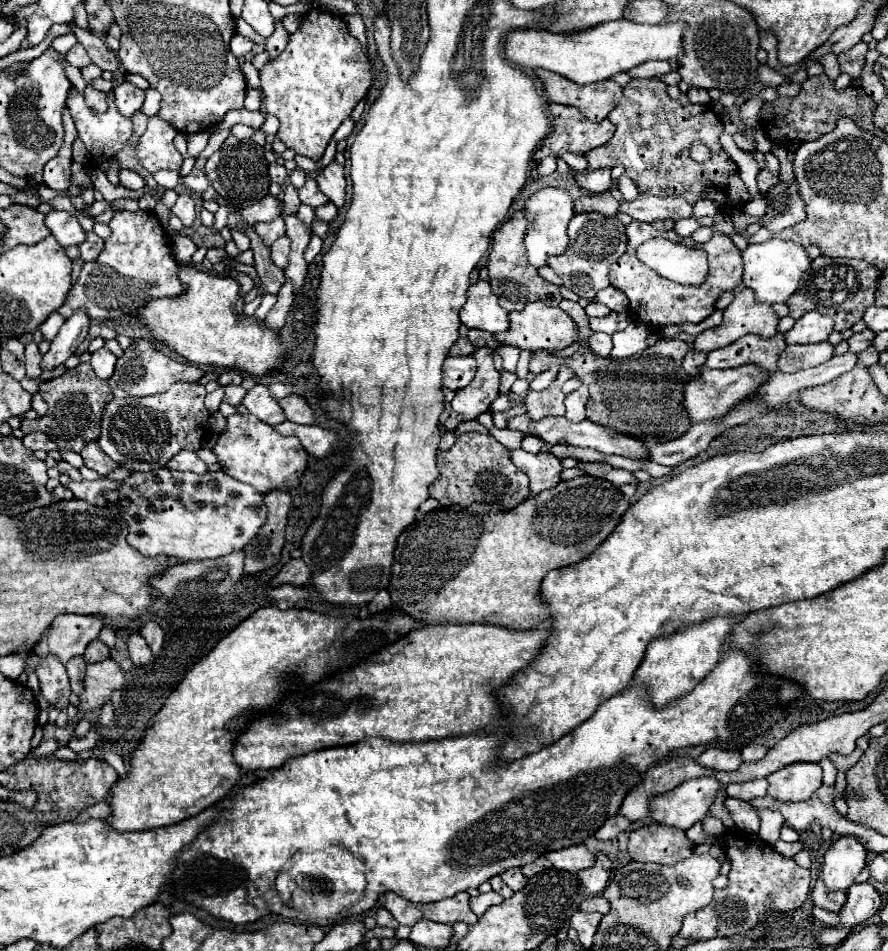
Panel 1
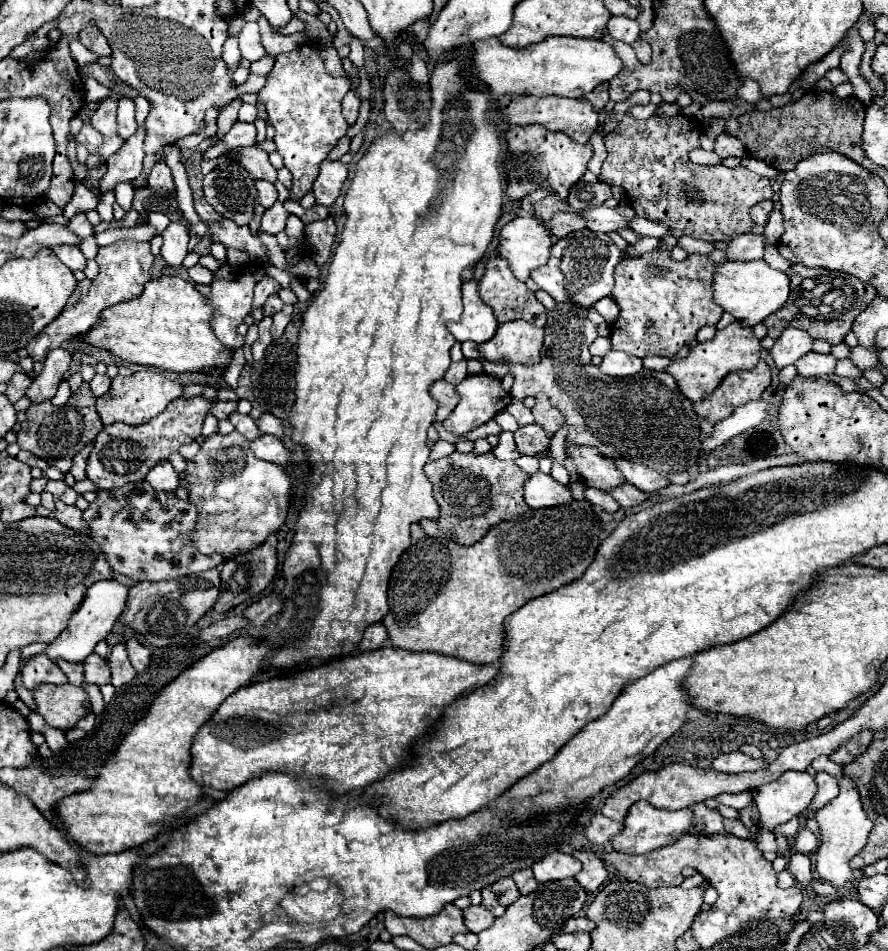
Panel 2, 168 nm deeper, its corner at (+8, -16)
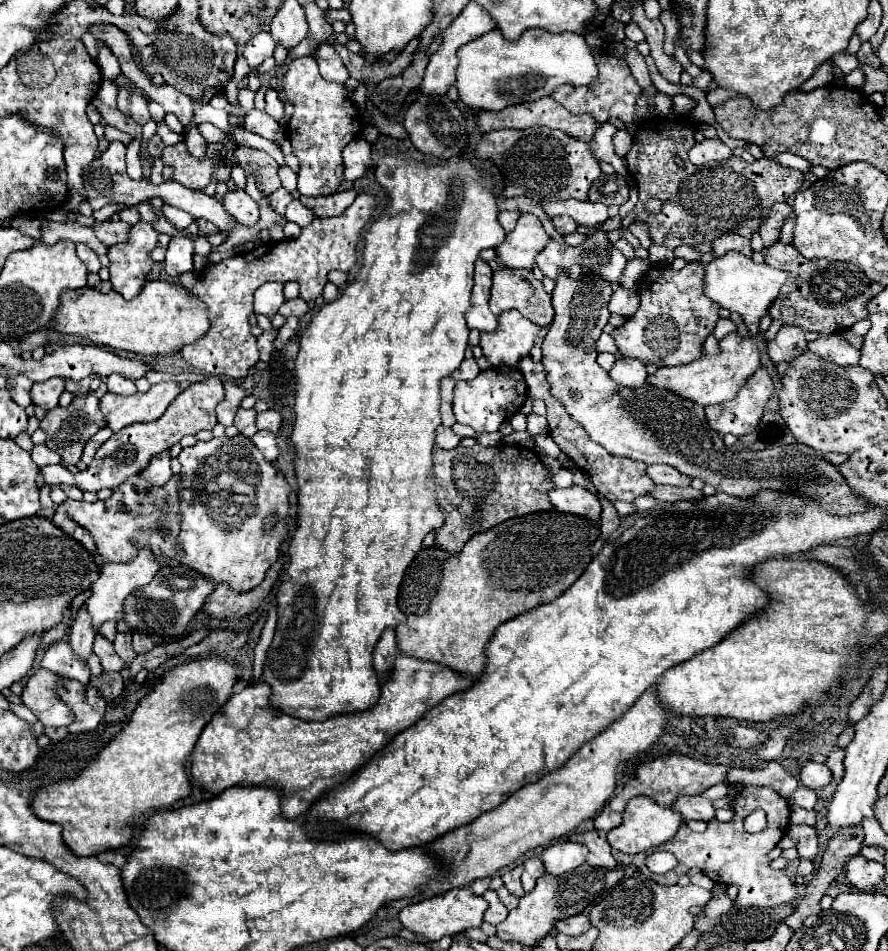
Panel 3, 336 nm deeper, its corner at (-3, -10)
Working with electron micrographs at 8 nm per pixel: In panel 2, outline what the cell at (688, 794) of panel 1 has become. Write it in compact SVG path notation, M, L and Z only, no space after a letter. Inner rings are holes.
M640 800L636 804L632 804L632 808L628 810L628 816L624 818L624 828L616 838L610 840L610 846L612 846L612 850L624 852L624 854L648 854L656 848L676 842L676 838L680 834L684 834L690 826L692 826L692 810L684 808L684 810L670 812L670 810L654 808L648 802Z

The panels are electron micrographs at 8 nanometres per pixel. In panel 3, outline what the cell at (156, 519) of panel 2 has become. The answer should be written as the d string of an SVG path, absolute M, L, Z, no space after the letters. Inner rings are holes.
M175 474L165 486L153 486L145 478L135 476L135 478L129 478L125 484L113 488L111 498L107 498L107 500L97 500L93 504L83 502L83 500L81 502L65 500L65 506L67 506L69 516L95 536L97 552L105 560L129 562L131 558L135 558L135 554L141 548L151 548L151 552L159 564L169 560L173 566L173 564L179 564L179 540L177 540L177 536L179 536L179 486L181 486L181 474Z

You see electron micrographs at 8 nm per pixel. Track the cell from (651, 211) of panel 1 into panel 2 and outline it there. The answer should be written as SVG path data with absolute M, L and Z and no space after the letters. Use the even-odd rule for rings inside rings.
M596 206L596 208L588 208L584 212L580 212L580 216L586 220L586 228L592 232L614 232L622 226L628 226L630 220L624 220L616 210L608 208L608 206Z

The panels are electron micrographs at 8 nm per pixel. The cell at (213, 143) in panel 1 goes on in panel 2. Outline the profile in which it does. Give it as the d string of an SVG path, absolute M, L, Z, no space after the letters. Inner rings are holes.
M256 145L228 149L224 155L240 160L241 164L253 175L254 181L266 180L274 184L277 180L277 170L268 162L268 154Z

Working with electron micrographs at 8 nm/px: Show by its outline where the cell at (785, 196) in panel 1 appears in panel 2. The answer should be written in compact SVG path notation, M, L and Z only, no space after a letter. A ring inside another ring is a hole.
M740 234L732 236L726 248L728 260L758 260L764 254L764 236L762 234Z

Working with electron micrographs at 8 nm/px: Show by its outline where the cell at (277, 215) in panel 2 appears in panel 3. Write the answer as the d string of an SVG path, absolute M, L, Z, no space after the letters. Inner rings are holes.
M293 200L293 202L287 206L287 210L285 210L285 218L287 218L287 222L295 222L295 224L299 224L301 228L305 228L315 216L313 216L313 212L311 212L309 208L305 208L299 200Z

